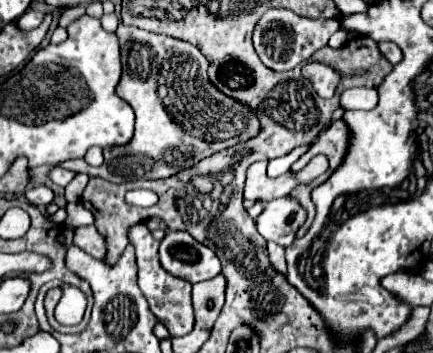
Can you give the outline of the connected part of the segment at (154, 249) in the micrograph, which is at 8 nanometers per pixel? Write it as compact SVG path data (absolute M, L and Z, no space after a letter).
M136 224L130 230L130 244L136 248L136 262L138 262L138 286L146 296L152 314L168 328L172 336L184 336L194 326L194 310L192 310L192 284L168 274L158 260L158 242L152 238L150 230L144 224Z

